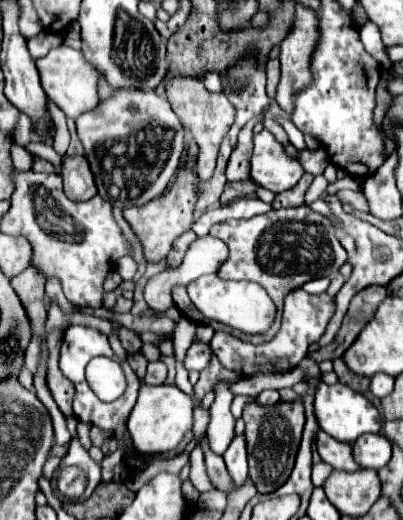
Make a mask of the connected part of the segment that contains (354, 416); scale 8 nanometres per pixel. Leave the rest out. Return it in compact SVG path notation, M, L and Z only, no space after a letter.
M321 382L315 390L315 402L313 402L313 412L317 418L317 424L323 432L331 434L333 438L341 442L355 442L357 436L367 434L367 432L379 432L381 430L381 416L379 410L359 392L351 390L349 386L337 382L335 386Z

